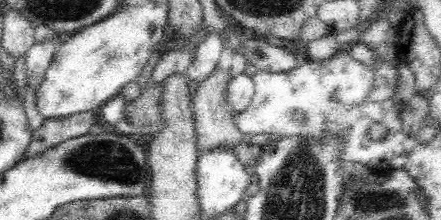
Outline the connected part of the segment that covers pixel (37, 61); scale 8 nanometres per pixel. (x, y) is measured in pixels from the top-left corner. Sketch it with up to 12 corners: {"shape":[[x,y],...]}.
{"shape":[[35,41],[25,55],[27,80],[38,85],[54,60],[56,41]]}

